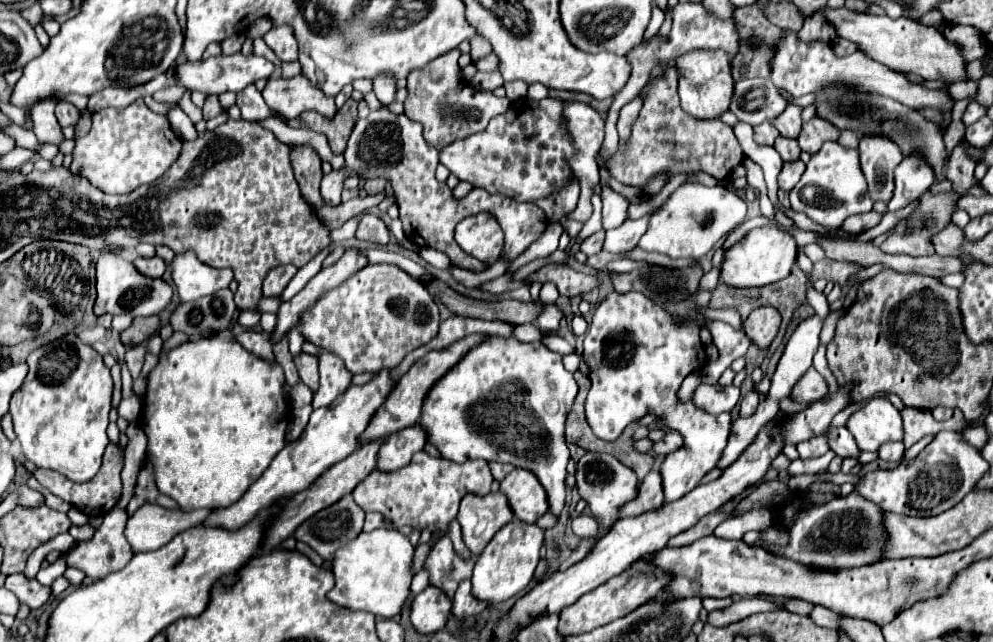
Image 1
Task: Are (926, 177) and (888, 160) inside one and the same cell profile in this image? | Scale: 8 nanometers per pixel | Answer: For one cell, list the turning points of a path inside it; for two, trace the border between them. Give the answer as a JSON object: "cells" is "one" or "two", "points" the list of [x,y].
{"cells":"two","points":[[888,203],[891,200],[894,191],[894,172],[896,171],[896,168],[899,166],[899,163],[901,163],[901,161],[904,159],[904,157]]}

